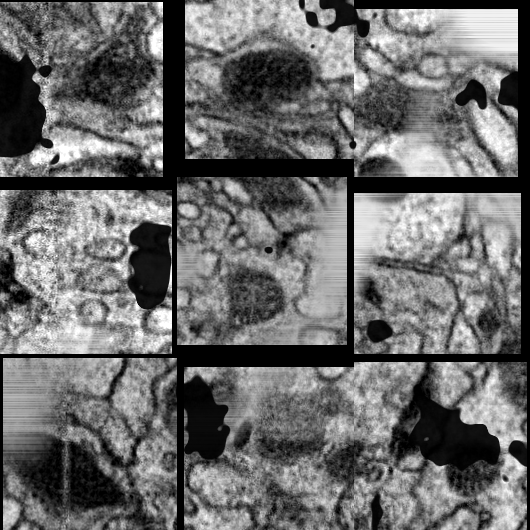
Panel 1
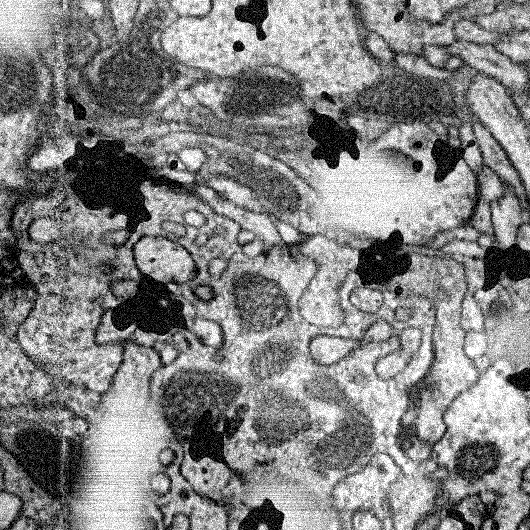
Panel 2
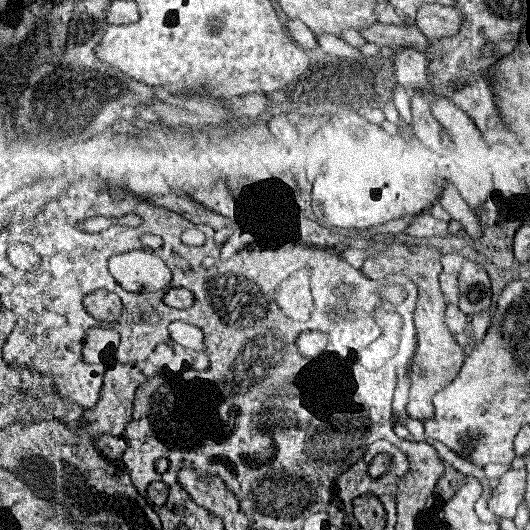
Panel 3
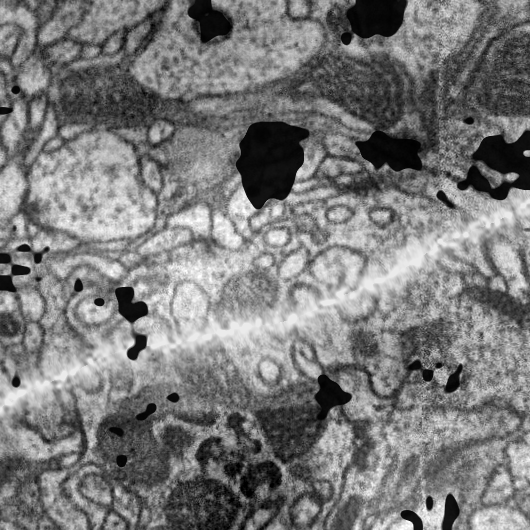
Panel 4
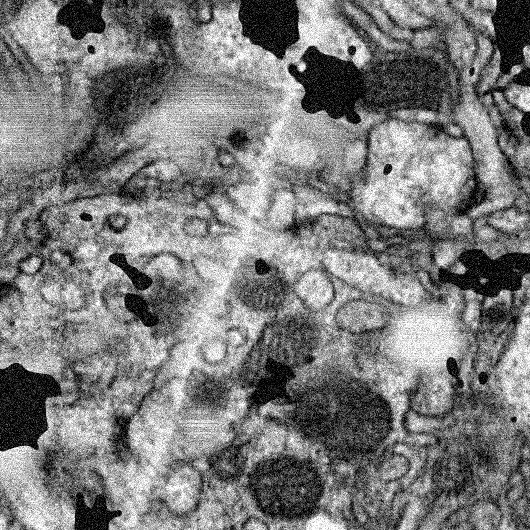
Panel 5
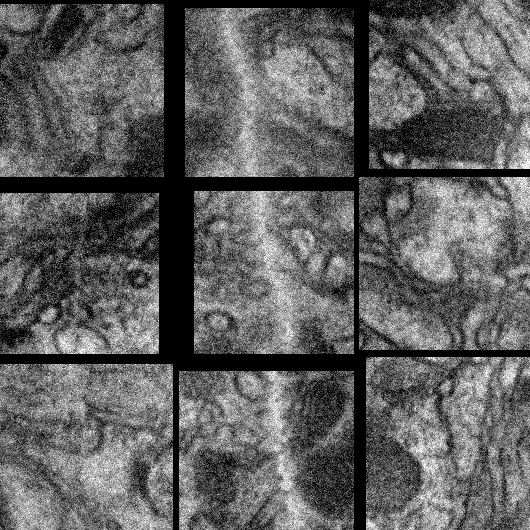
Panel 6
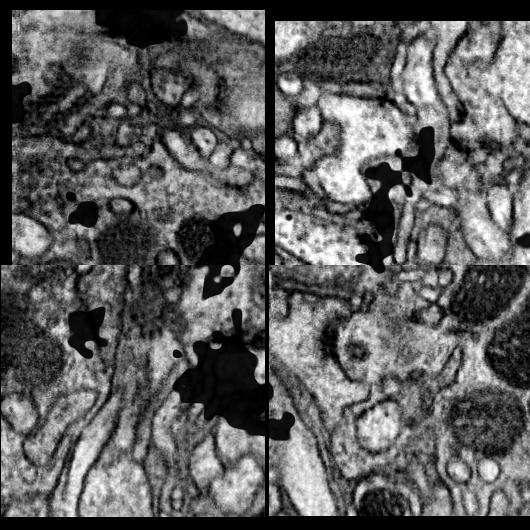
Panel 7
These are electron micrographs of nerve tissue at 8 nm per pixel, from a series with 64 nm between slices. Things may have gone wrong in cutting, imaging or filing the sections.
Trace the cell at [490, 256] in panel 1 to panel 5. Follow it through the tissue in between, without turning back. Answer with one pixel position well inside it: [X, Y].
[493, 168]

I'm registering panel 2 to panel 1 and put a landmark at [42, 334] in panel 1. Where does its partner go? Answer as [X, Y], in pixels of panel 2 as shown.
[48, 321]

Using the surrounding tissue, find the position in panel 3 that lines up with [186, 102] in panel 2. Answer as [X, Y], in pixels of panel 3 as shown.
[122, 114]

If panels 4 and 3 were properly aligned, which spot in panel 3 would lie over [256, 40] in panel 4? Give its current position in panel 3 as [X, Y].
[175, 41]

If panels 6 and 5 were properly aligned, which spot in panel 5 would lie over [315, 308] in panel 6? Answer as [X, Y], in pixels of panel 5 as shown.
[267, 244]

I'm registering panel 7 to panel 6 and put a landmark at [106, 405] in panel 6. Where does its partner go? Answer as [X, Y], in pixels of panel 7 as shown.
[293, 275]

